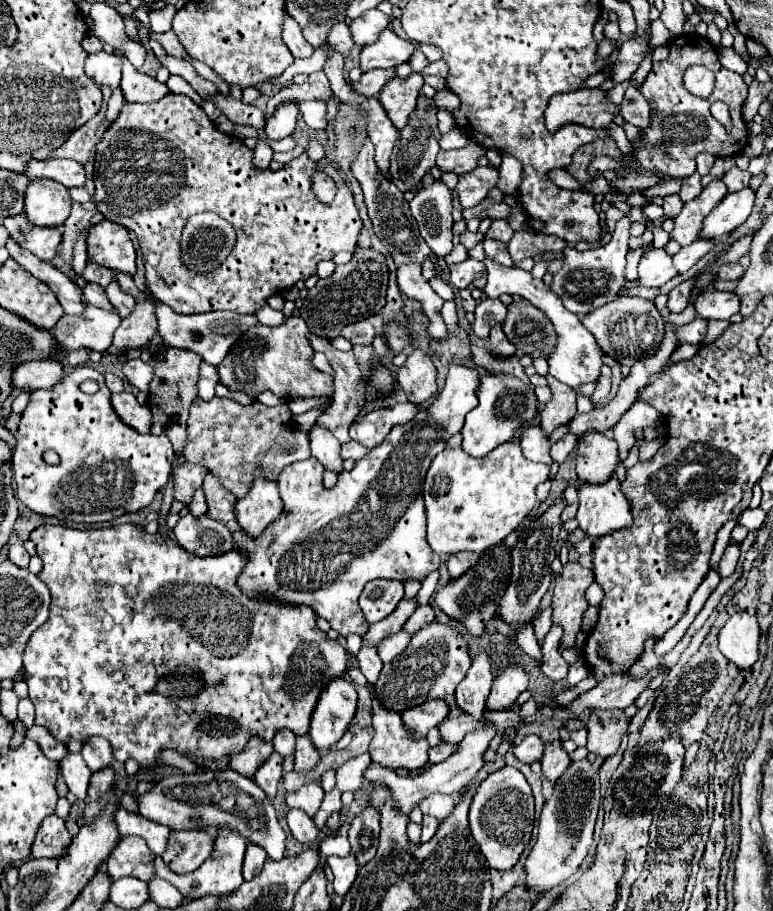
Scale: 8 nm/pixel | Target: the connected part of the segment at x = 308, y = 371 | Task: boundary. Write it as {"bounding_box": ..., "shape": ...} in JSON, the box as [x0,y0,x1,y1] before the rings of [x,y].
{"bounding_box":[217,317,333,401],"shape":[[[289,317],[277,327],[251,327],[245,331],[245,335],[241,335],[241,339],[217,367],[219,381],[231,391],[243,391],[247,395],[271,391],[283,401],[301,397],[333,397],[333,377],[317,371],[311,365],[315,349],[311,347],[309,333],[309,327],[299,317]]]}

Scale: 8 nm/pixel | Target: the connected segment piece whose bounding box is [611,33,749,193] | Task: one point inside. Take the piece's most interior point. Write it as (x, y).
(682, 126)

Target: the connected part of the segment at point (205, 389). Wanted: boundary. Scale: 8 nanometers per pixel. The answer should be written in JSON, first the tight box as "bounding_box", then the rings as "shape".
{"bounding_box":[197,363,215,401],"shape":[[[201,363],[201,373],[199,373],[199,381],[197,381],[197,391],[199,391],[199,397],[203,401],[209,401],[215,397],[215,367],[213,365],[207,365],[207,363]]]}

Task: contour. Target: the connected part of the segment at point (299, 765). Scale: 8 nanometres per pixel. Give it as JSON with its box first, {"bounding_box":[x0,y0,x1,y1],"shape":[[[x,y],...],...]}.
{"bounding_box":[295,737,319,771],"shape":[[[297,737],[297,751],[295,751],[295,771],[311,771],[319,761],[319,751],[313,747],[311,739]]]}

